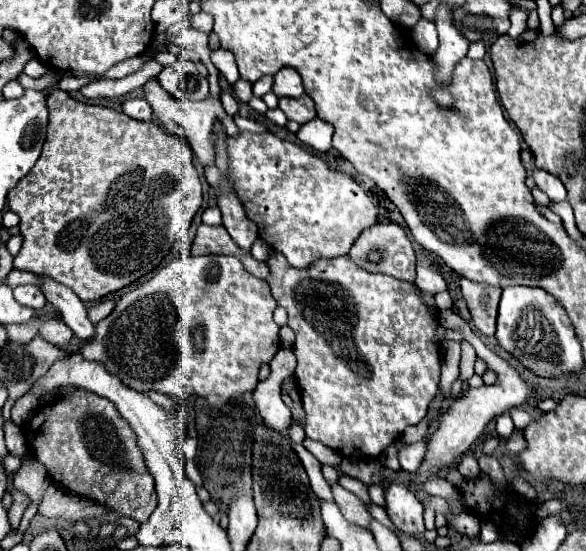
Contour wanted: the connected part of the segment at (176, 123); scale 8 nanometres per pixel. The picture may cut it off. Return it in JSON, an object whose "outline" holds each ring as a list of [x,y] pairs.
{"outline":[[[150,79],[150,81],[144,85],[144,91],[146,91],[146,101],[148,101],[150,107],[154,109],[156,117],[164,123],[164,127],[166,127],[170,133],[174,133],[174,135],[178,135],[178,137],[182,137],[182,139],[186,139],[186,141],[190,143],[190,147],[192,147],[192,151],[194,151],[198,163],[200,163],[204,169],[210,167],[212,161],[214,161],[214,149],[212,149],[212,143],[210,143],[210,133],[212,133],[212,123],[214,123],[214,119],[218,118],[223,121],[225,132],[229,137],[237,137],[240,133],[233,118],[228,116],[224,111],[221,101],[216,101],[216,99],[178,101],[178,99],[170,97],[170,95],[158,85],[158,81],[154,81],[154,79]]]}

